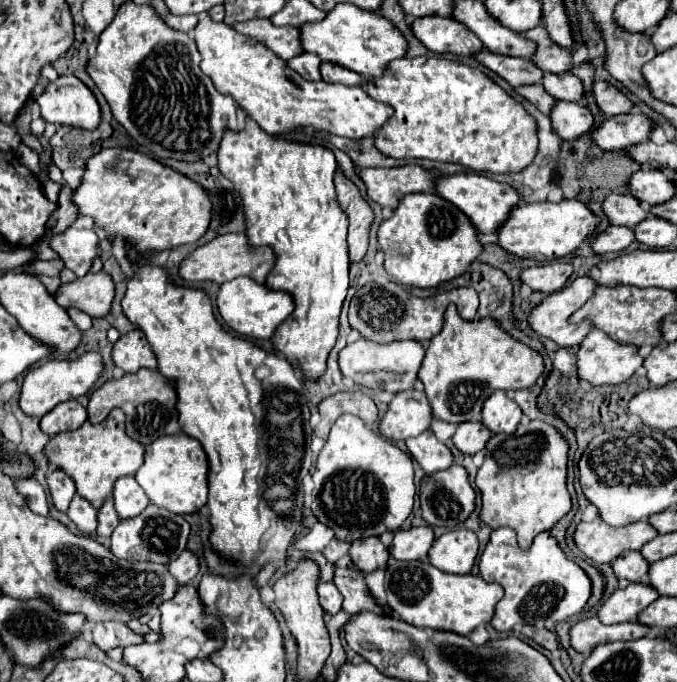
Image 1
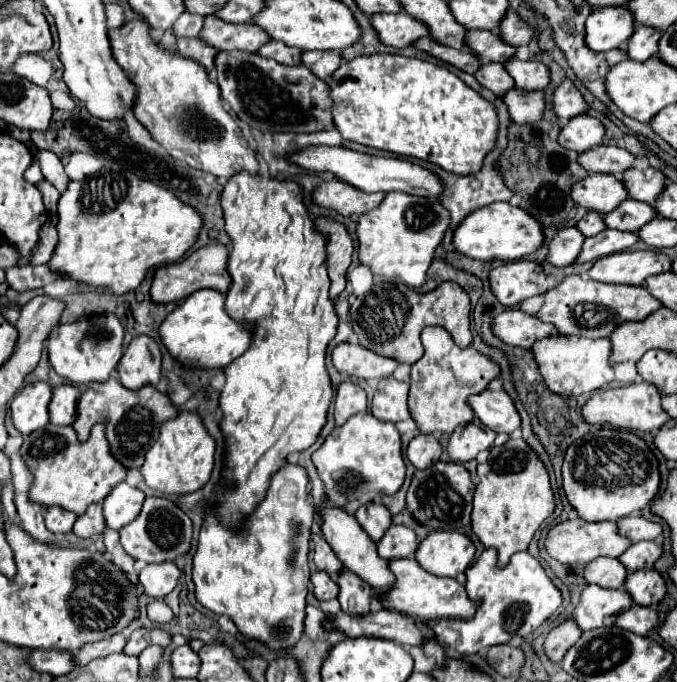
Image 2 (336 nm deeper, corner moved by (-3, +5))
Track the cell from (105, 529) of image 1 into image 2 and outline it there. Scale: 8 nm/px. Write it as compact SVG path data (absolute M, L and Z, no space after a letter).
M95 503L83 515L77 517L73 533L77 537L87 539L87 537L93 537L93 535L101 535L105 527L107 525L105 525L105 517L103 517L103 511L101 511L101 503Z

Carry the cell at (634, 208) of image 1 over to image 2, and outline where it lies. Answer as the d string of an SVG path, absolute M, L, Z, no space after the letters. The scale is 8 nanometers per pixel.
M589 211L579 223L577 223L579 231L583 231L585 237L593 237L597 233L601 233L603 229L607 229L605 221L603 221L603 215L597 213L597 211Z

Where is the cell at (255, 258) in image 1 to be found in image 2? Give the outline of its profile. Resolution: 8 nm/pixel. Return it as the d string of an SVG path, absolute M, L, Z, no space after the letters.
M209 243L197 251L193 251L189 257L171 263L171 265L163 265L155 271L155 279L151 285L151 297L157 303L169 303L169 301L181 301L187 299L191 293L199 291L199 289L217 289L221 293L227 293L231 287L231 275L227 271L227 259L229 259L229 251L225 245L221 243Z

